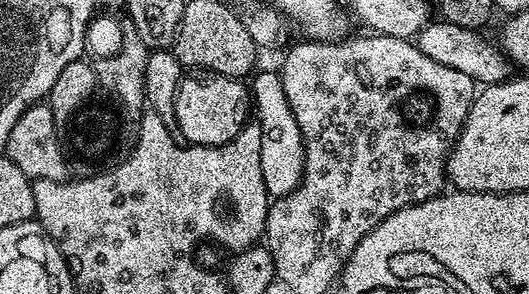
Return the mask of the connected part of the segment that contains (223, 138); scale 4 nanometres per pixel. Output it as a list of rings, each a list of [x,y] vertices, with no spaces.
[[[207,74],[202,79],[183,78],[174,94],[173,122],[178,123],[177,134],[187,139],[187,144],[198,149],[209,149],[230,143],[248,122],[246,110],[252,107],[252,95],[247,84],[240,79]]]

